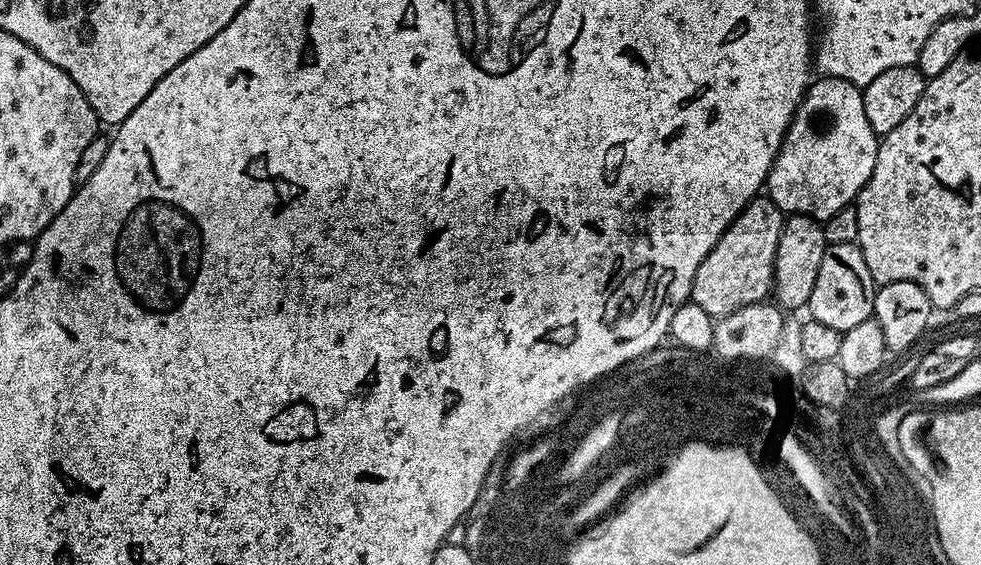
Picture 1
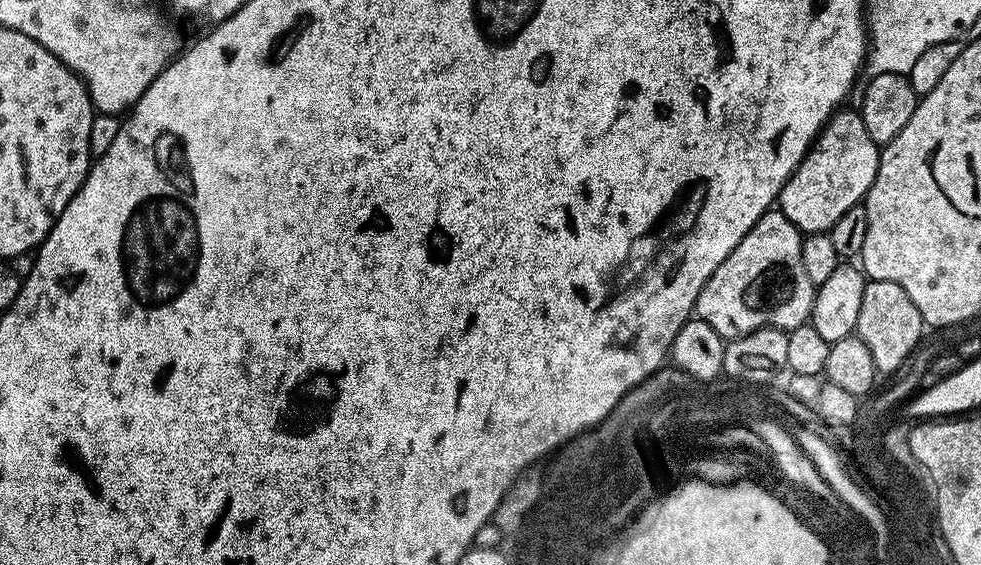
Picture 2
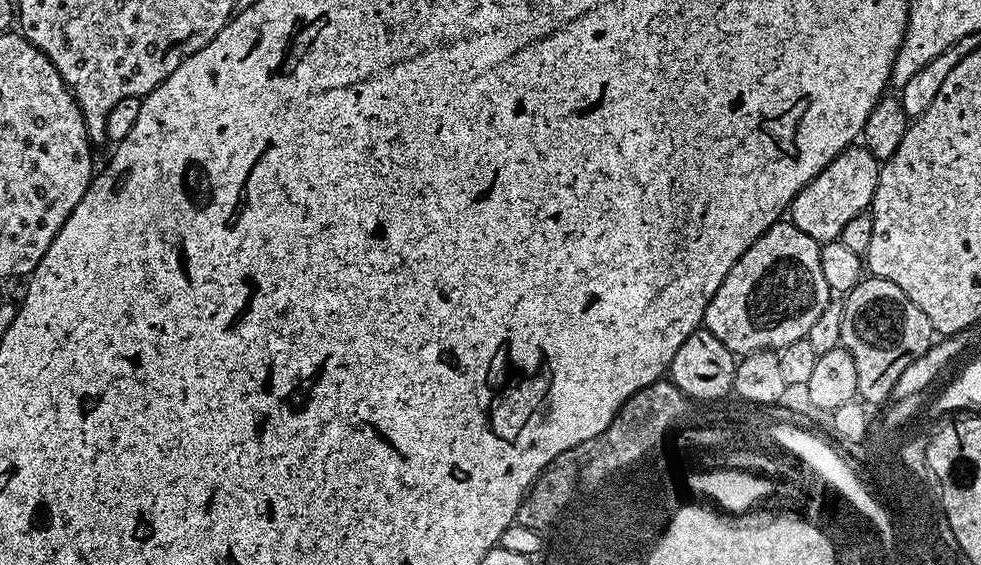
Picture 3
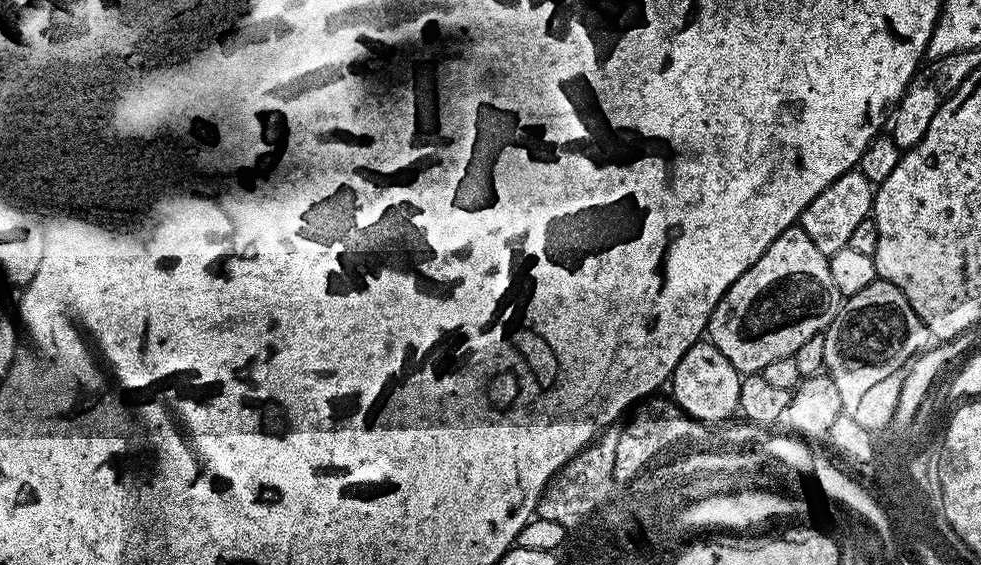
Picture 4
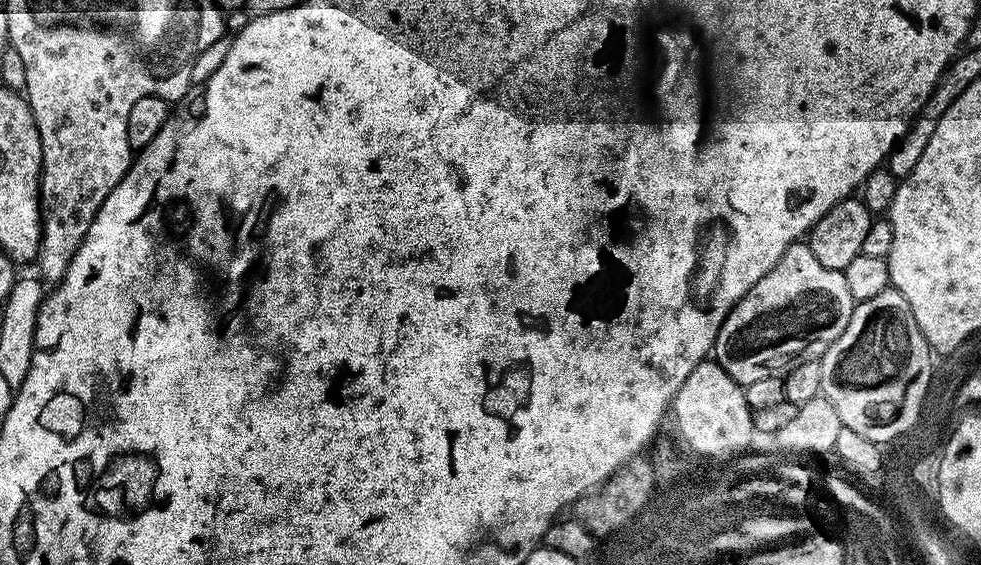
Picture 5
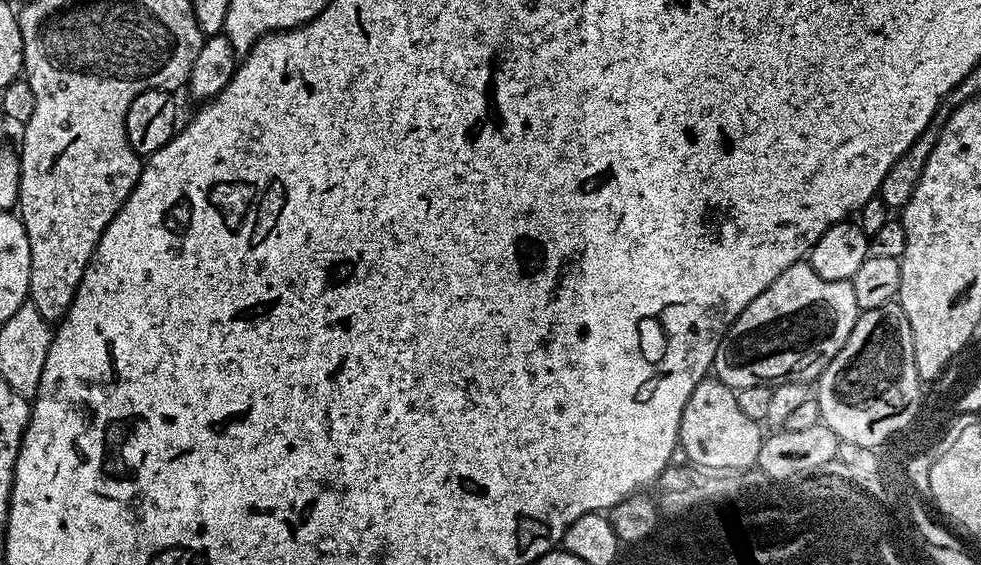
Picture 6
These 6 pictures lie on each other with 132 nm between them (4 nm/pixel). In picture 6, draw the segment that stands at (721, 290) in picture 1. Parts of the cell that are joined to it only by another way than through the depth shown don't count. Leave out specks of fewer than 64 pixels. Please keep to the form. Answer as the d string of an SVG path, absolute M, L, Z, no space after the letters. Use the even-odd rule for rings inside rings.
M801 262L782 270L728 328L716 351L715 379L739 390L746 386L777 384L808 384L815 381L826 365L842 350L854 322L861 314L858 298L854 298L851 280L827 280L812 269L811 263Z

